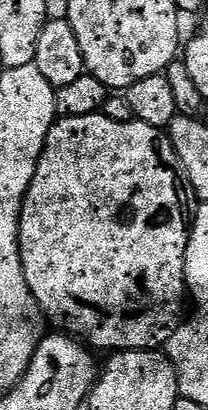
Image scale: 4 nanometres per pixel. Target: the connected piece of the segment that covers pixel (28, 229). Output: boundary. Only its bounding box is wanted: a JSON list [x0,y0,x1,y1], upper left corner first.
[19,112,191,351]

